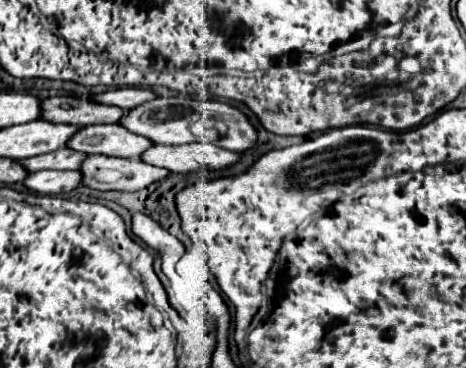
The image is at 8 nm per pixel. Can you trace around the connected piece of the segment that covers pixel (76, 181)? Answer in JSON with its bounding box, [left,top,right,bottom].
[24,170,82,194]

